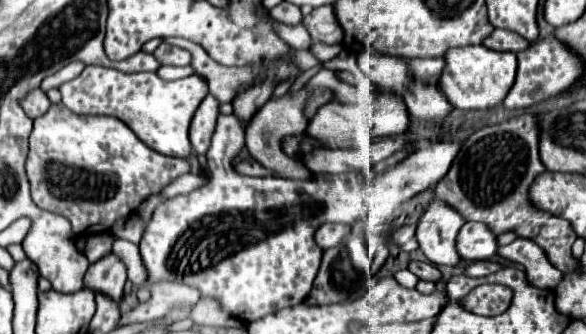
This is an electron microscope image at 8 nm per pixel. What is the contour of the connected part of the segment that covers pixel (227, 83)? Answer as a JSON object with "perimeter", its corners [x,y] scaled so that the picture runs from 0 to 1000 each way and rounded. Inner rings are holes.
{"perimeter":[[[288,114],[282,126],[326,156],[326,204],[333,210],[333,222],[353,240],[357,281],[363,281],[374,299],[374,311],[391,305],[391,293],[398,293],[408,257],[422,251],[422,240],[432,240],[442,222],[442,198],[425,198],[425,204],[377,198],[340,132],[319,114]]]}

